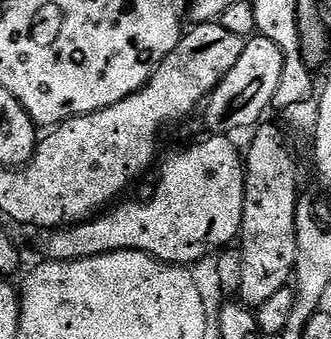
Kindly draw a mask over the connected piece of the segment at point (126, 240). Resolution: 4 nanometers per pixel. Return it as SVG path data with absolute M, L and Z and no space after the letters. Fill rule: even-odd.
M209 134L202 144L193 144L177 152L161 168L157 189L149 200L129 200L118 203L91 220L67 228L50 231L45 240L45 256L50 260L82 260L104 252L145 252L164 264L193 266L204 256L212 257L230 247L240 237L245 197L245 161L243 152L225 134Z

